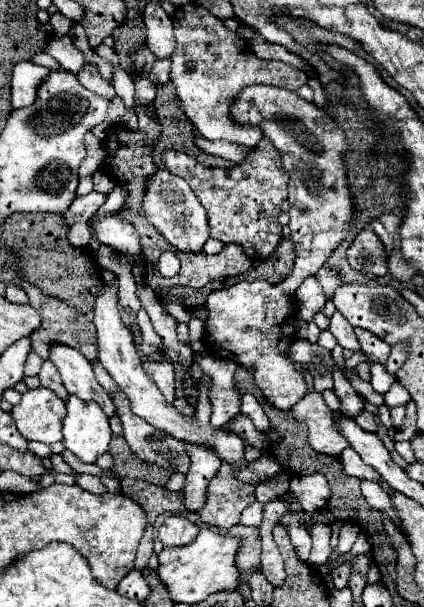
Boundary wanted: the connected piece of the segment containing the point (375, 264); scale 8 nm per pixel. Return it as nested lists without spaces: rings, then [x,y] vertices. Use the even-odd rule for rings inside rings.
[[[369,229],[357,233],[347,249],[347,259],[355,271],[371,273],[377,277],[387,275],[387,251],[381,239]]]

